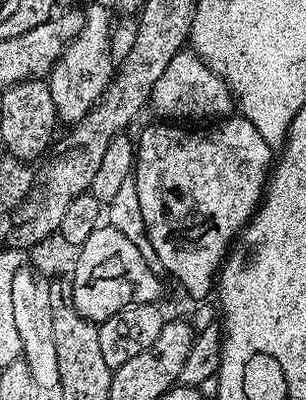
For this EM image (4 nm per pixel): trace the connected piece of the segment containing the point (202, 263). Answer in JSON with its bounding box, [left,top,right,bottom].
[133,114,272,300]

